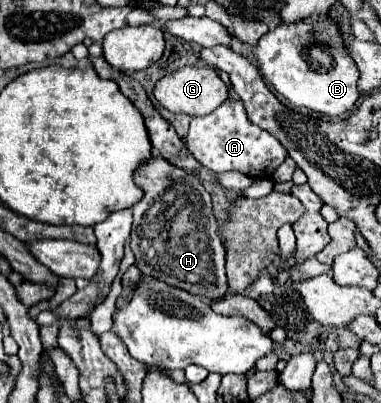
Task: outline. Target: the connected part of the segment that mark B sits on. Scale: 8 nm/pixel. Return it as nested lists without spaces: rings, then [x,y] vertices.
[[[330,18],[326,22],[300,20],[296,24],[276,26],[260,38],[258,46],[242,44],[242,50],[254,54],[266,80],[270,80],[276,92],[294,106],[334,118],[352,112],[360,98],[360,72],[344,44],[340,50],[340,28]]]

